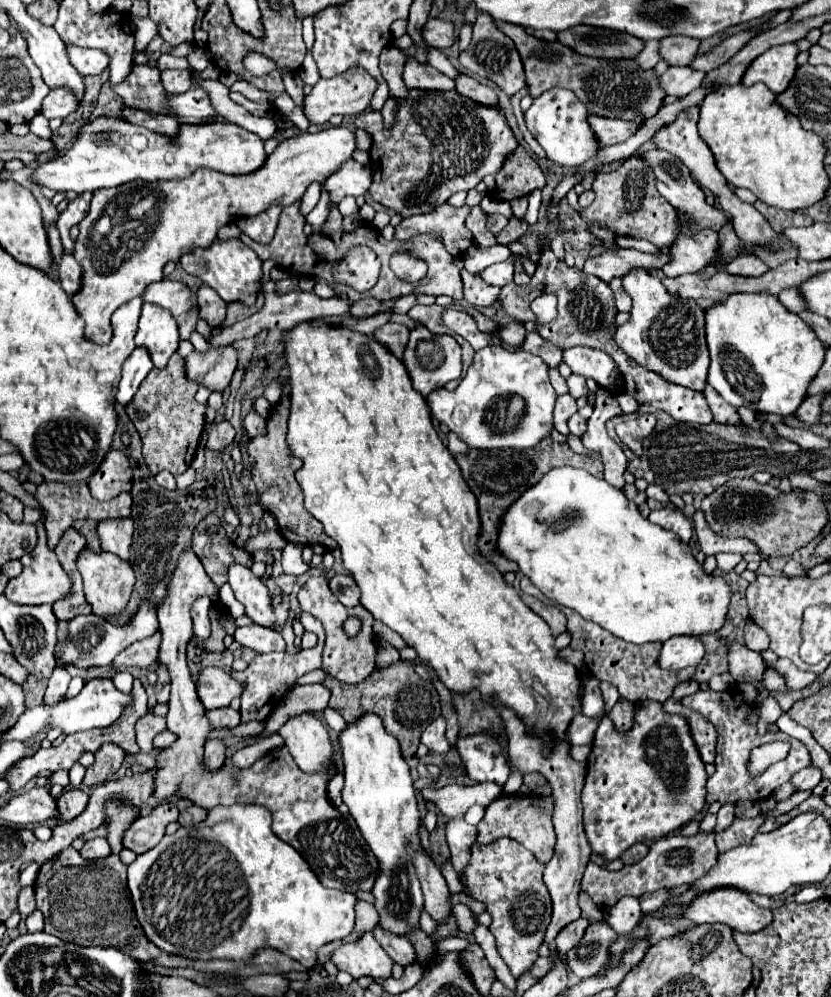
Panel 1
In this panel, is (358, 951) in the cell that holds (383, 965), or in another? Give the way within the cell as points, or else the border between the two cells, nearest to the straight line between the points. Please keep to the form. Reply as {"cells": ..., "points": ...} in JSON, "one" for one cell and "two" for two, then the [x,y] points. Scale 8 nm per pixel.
{"cells":"one","points":[[371,959]]}

